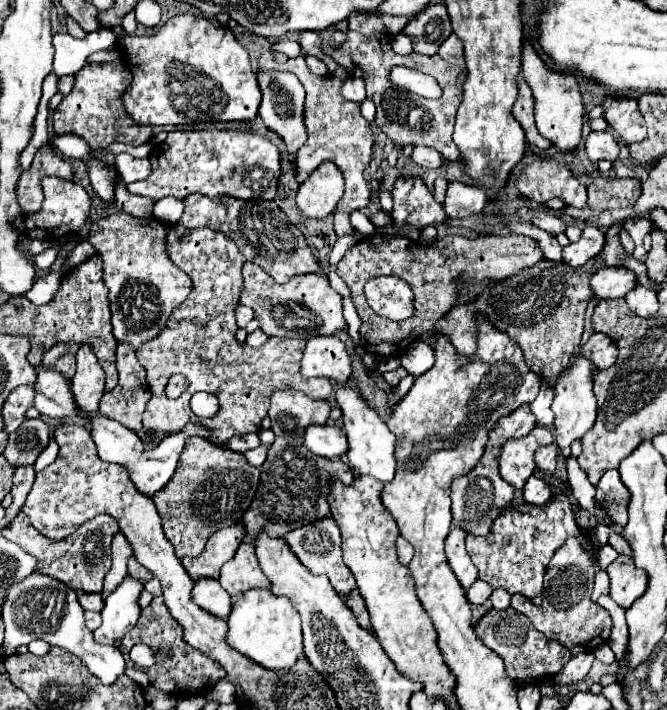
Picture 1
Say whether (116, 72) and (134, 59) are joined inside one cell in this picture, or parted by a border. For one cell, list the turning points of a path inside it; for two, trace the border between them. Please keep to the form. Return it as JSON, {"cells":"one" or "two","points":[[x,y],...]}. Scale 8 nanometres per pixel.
{"cells":"two","points":[[121,61],[128,67],[132,80],[130,80],[130,85],[122,92],[119,101],[122,103],[122,110],[125,110],[125,113],[137,123]]}

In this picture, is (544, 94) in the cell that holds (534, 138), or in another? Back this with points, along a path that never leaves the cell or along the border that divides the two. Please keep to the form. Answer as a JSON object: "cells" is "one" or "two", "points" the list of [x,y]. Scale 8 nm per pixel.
{"cells":"two","points":[[521,77],[529,85],[534,97],[534,116],[537,129],[545,139],[549,139],[552,146]]}

